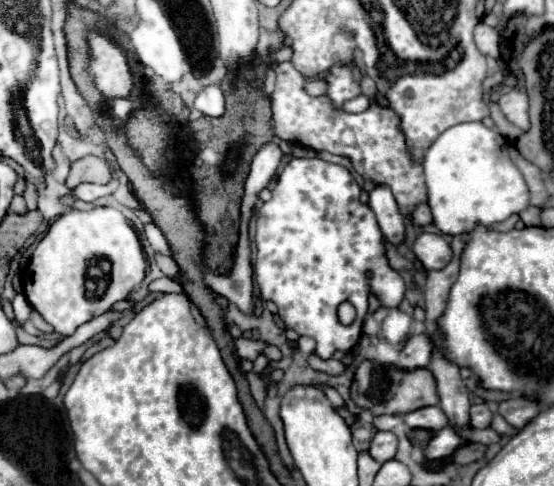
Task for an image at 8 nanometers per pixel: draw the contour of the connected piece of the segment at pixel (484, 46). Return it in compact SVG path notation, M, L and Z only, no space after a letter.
M479 23L475 27L475 45L483 55L499 59L499 33L495 27Z

